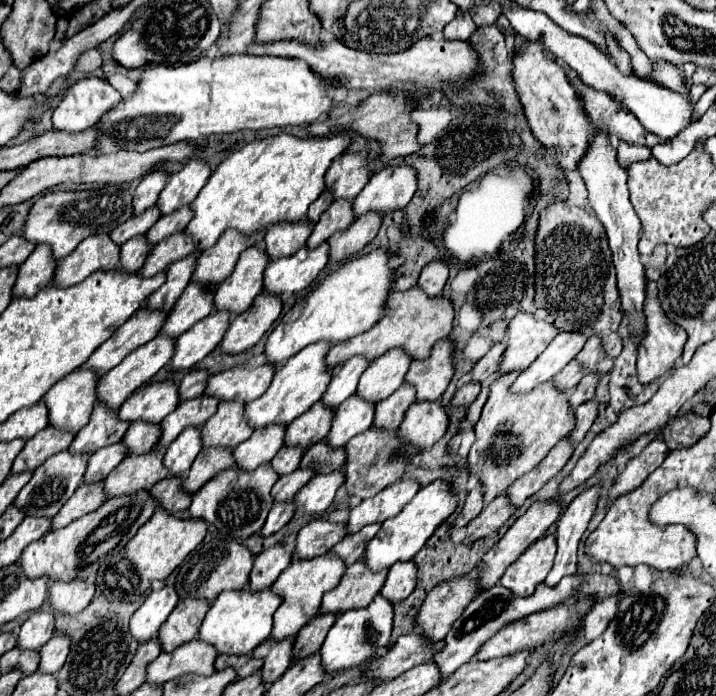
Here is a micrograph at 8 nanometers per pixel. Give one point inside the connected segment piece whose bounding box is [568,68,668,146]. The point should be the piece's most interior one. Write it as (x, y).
(602, 110)

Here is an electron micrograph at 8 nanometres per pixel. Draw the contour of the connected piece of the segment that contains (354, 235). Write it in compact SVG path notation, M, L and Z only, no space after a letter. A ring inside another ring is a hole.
M368 212L354 220L346 230L340 230L328 238L330 262L344 262L362 252L362 248L378 234L382 224L380 212Z

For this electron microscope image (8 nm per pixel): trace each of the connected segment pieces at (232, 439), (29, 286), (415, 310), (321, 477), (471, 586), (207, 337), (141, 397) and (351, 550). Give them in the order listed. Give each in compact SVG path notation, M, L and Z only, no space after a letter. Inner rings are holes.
M220 402L218 412L202 426L204 446L236 448L240 442L248 440L250 434L252 428L244 424L244 404Z
M46 244L36 246L36 250L28 256L28 260L20 266L18 280L14 284L14 296L32 298L38 290L52 284L58 262L52 260L52 248Z
M418 286L408 288L404 292L392 292L384 312L386 312L384 318L374 328L370 328L368 332L358 334L352 340L334 344L328 352L328 364L330 366L342 366L346 360L350 360L356 354L362 354L370 360L376 360L378 356L382 356L390 348L402 348L414 360L420 360L420 358L426 358L430 354L432 346L438 340L446 338L452 332L452 320L454 320L452 300L446 296L428 298L428 294Z
M334 470L330 474L316 474L306 486L296 494L294 504L304 504L306 514L324 514L332 504L336 490L344 484L344 470Z
M456 578L444 582L428 592L426 600L416 612L414 626L418 632L424 632L428 640L444 640L446 632L452 628L454 620L460 618L464 608L480 592L478 582L470 578Z
M214 310L204 320L196 322L184 336L176 340L176 352L170 360L172 370L190 370L204 356L208 356L224 338L226 328L230 326L232 314L224 310Z
M152 380L148 386L142 386L134 392L122 406L120 418L134 422L134 420L148 420L148 422L162 422L170 412L176 410L180 404L178 384L174 380Z
M370 524L370 526L364 526L360 532L356 534L348 534L344 540L340 540L332 552L340 554L340 558L346 562L346 566L354 564L356 560L362 558L364 554L364 544L372 538L372 534L376 534L380 530L380 524Z

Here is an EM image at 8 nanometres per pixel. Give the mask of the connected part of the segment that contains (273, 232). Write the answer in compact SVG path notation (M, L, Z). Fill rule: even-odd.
M302 220L300 224L276 224L276 228L268 228L264 244L270 260L290 256L300 250L300 246L306 244L312 228L314 224L310 220Z

